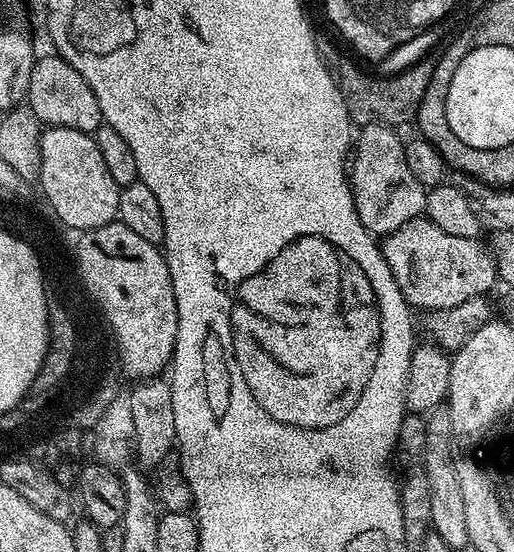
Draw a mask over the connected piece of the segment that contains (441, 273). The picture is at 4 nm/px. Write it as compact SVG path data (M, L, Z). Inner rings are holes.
M426 216L405 223L401 228L382 239L381 249L385 264L397 282L408 306L416 311L428 312L455 308L479 295L486 295L491 285L496 285L495 259L482 246L482 241L441 232Z

